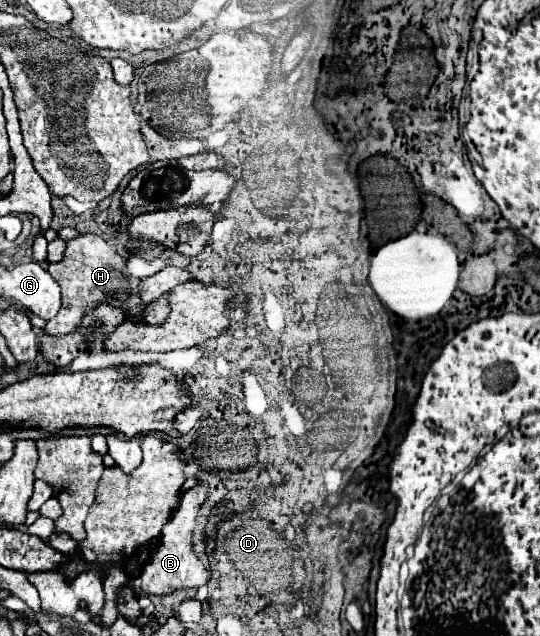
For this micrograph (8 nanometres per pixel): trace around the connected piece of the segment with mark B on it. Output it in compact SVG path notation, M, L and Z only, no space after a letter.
M199 483L193 489L189 489L183 495L177 515L171 519L171 523L163 527L159 543L151 547L149 559L141 569L141 577L143 577L141 591L145 595L169 595L177 589L199 589L201 585L207 585L211 581L211 569L205 567L199 561L197 553L193 551L193 529L197 525L199 509L207 501L207 495L209 495L209 485L205 483Z

